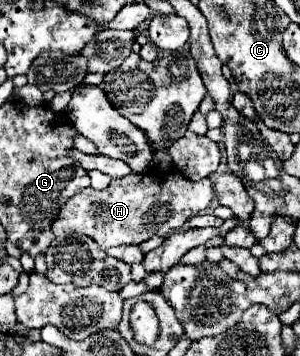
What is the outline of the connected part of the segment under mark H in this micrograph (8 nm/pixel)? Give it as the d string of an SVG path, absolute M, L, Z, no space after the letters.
M165 170L159 172L159 176L151 174L151 172L143 172L143 174L129 174L127 178L113 178L109 182L109 186L105 190L93 190L93 188L85 188L83 192L71 196L65 206L61 208L57 220L53 222L53 232L55 236L61 234L85 234L89 238L93 238L103 250L109 250L111 246L123 246L123 244L139 244L151 236L169 236L171 232L179 230L191 216L199 214L201 210L205 210L211 200L215 196L215 188L213 188L213 180L201 178L201 180L189 180L185 176L181 176L179 172L173 170Z

